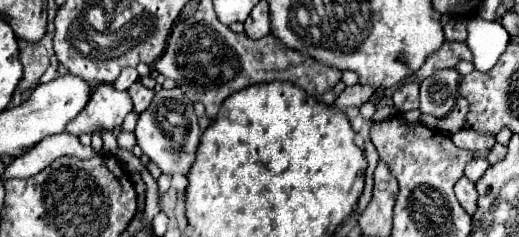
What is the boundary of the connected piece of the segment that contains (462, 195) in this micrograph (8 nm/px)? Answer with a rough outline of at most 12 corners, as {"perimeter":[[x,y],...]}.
{"perimeter":[[466,176],[456,182],[456,198],[472,216],[478,198]]}

